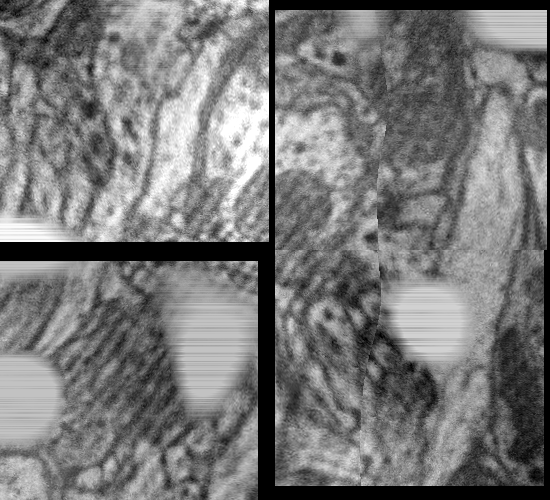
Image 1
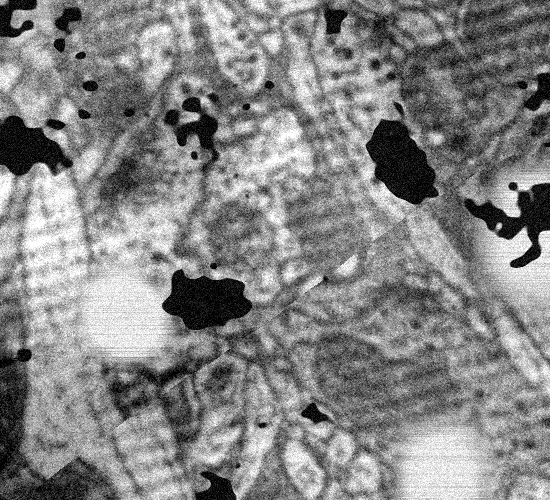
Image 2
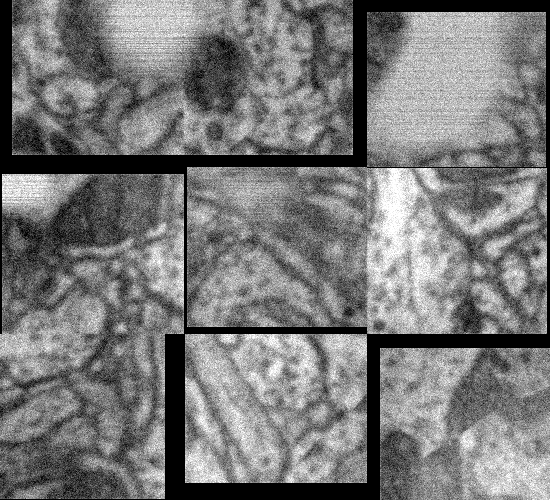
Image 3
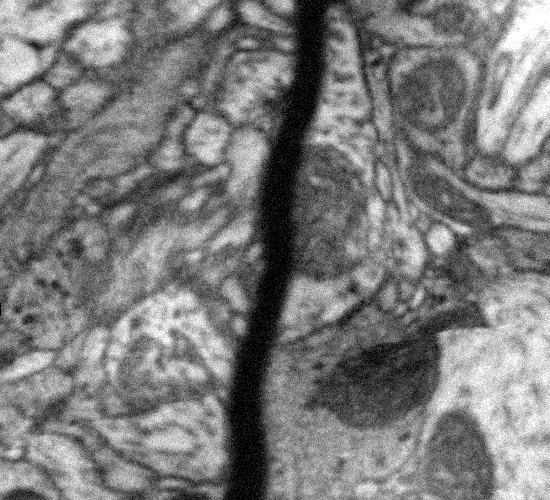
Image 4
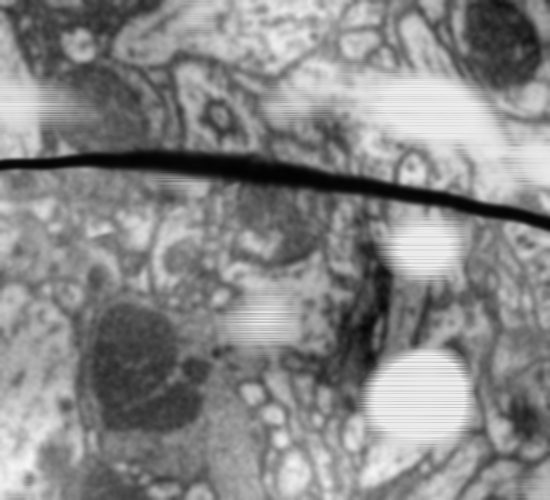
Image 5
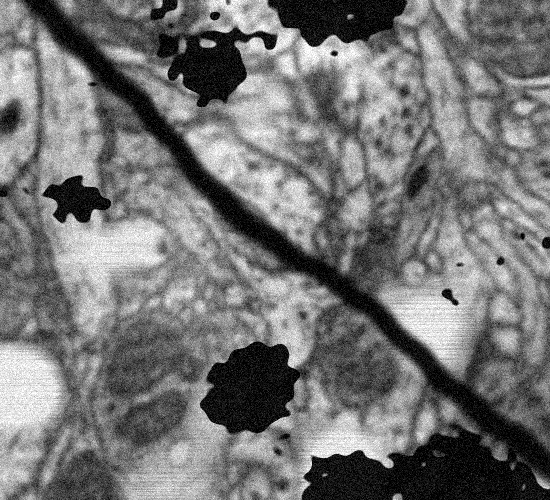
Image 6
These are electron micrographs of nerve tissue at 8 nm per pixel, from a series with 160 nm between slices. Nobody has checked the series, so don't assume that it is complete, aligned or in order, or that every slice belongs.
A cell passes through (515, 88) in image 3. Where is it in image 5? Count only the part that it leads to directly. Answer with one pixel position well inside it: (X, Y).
(355, 435)

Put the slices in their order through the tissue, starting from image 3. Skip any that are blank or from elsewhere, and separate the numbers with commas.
3, 4, 5, 6, 1, 2

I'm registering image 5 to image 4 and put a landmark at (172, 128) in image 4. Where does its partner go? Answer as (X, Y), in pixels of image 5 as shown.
(425, 166)

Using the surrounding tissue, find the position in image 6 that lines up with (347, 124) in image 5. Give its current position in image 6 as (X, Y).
(357, 115)

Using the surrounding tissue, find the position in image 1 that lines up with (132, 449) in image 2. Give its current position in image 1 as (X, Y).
(438, 467)

